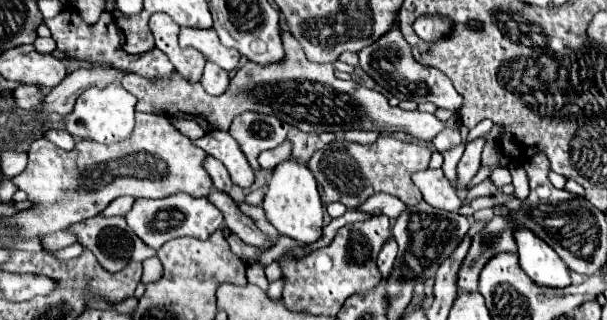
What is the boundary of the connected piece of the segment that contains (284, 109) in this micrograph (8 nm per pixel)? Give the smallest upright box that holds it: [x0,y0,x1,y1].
[122,33,460,143]

